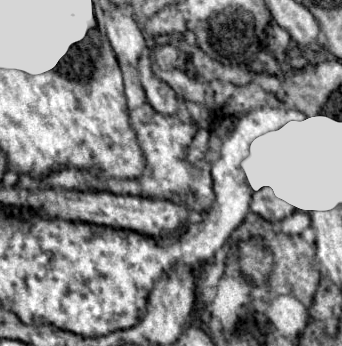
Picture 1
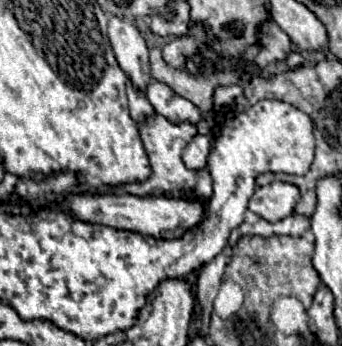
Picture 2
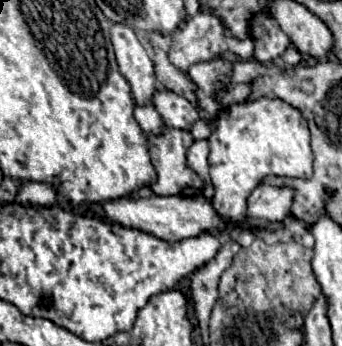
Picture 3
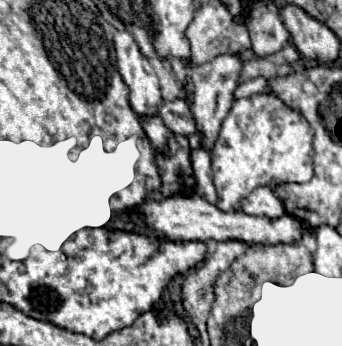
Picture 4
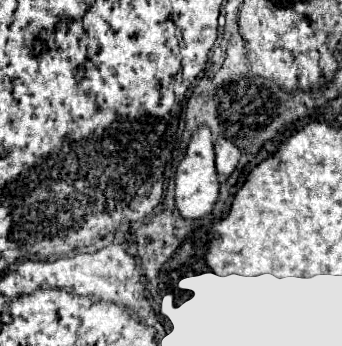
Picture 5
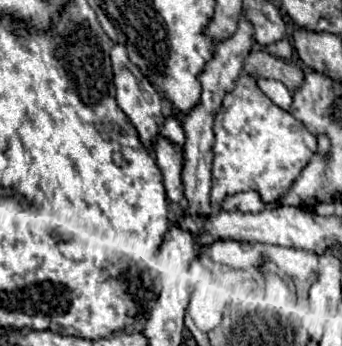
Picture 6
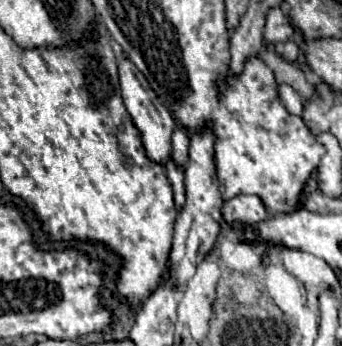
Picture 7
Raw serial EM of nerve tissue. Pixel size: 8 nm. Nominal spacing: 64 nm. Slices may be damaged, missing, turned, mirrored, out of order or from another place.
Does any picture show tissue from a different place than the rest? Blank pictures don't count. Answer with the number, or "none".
5

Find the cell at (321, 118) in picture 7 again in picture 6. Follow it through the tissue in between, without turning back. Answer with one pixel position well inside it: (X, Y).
(334, 109)

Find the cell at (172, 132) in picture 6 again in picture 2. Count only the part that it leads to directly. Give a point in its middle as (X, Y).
(176, 109)

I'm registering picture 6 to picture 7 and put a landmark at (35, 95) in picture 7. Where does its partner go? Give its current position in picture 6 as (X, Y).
(29, 93)

